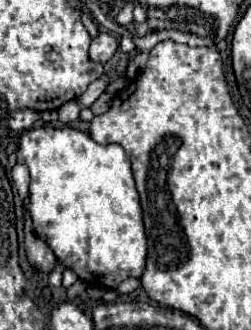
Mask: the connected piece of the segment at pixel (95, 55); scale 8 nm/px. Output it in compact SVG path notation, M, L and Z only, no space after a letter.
M99 33L89 47L89 57L95 63L107 63L117 51L117 39L111 33Z

